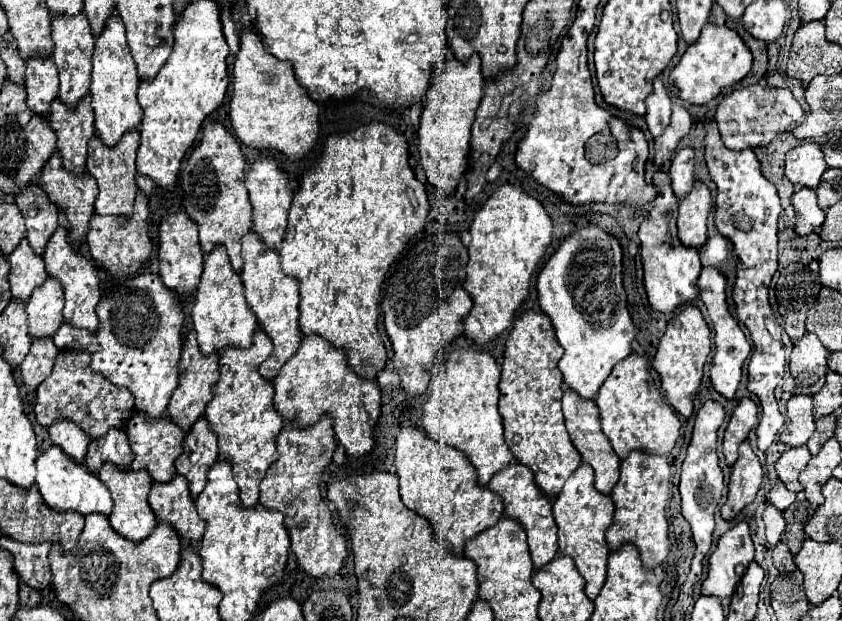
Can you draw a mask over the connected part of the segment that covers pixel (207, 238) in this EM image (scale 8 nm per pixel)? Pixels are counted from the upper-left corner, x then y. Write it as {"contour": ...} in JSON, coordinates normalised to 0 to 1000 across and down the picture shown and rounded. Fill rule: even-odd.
{"contour":[[[246,195],[239,214],[236,237],[232,237],[217,259],[215,304],[217,333],[224,349],[236,362],[236,388],[241,404],[251,404],[253,395],[262,391],[270,398],[277,433],[284,440],[286,420],[286,382],[298,369],[298,324],[289,298],[293,279],[293,259],[286,246],[284,227],[260,198]]]}

